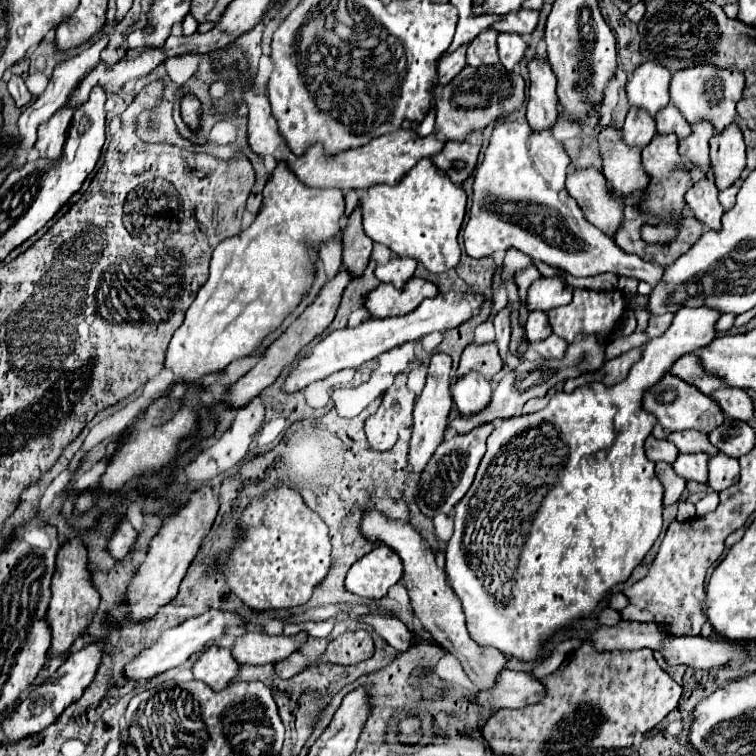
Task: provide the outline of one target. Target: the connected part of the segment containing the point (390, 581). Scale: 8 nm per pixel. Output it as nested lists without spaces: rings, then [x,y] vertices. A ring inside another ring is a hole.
[[[377,545],[349,569],[345,585],[359,597],[381,599],[387,595],[389,587],[401,579],[401,575],[403,563],[399,555],[385,545]]]

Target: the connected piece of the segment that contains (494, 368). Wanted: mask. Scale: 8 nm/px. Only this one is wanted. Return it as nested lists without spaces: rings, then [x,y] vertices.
[[[471,343],[463,355],[461,355],[461,363],[457,369],[457,375],[465,375],[469,371],[477,371],[483,377],[491,379],[495,373],[499,373],[503,369],[503,359],[499,355],[499,349],[495,343]]]

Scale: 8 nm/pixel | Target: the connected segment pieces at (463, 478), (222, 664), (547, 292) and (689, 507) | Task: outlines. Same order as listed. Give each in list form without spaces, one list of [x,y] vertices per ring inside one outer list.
[[[487,423],[483,427],[473,429],[467,435],[455,435],[449,441],[445,439],[439,449],[435,451],[435,455],[431,457],[431,461],[427,463],[427,467],[423,469],[421,477],[419,477],[419,489],[413,493],[415,503],[419,505],[419,511],[425,517],[435,517],[437,513],[445,513],[449,515],[451,509],[463,499],[463,495],[469,491],[475,471],[479,467],[479,461],[485,455],[485,439],[487,435],[493,431],[493,423]]]
[[[211,645],[201,653],[201,657],[191,667],[191,671],[197,681],[203,681],[213,691],[221,691],[227,687],[231,679],[237,679],[239,665],[229,649]]]
[[[561,275],[541,277],[533,281],[533,285],[529,287],[527,309],[549,311],[553,307],[567,305],[571,301],[571,295],[573,295],[573,287],[569,287]]]
[[[683,501],[678,504],[676,520],[679,522],[688,521],[695,517],[695,514],[695,505],[687,501]]]

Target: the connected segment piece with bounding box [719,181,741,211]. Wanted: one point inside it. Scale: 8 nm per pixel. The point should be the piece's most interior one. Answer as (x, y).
(727, 197)

